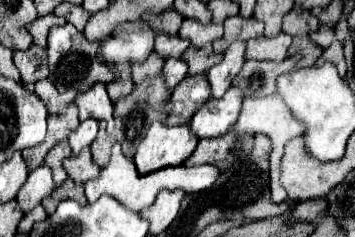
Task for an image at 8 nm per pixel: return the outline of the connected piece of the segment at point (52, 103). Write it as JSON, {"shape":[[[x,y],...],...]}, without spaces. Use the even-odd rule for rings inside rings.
{"shape":[[[45,78],[45,80],[41,80],[41,82],[35,82],[35,94],[41,96],[41,100],[45,100],[45,106],[47,106],[47,110],[49,110],[49,114],[59,114],[59,112],[63,112],[63,110],[69,106],[69,102],[73,100],[73,96],[75,96],[77,92],[73,92],[73,90],[59,92],[59,90],[53,86],[53,82]]]}

